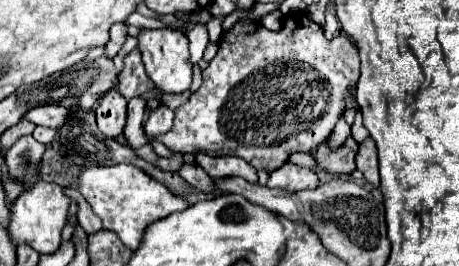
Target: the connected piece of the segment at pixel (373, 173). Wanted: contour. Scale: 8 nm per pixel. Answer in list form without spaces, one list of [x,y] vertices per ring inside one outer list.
[[[371,138],[363,140],[359,144],[359,152],[355,156],[355,162],[357,162],[357,170],[363,172],[365,180],[377,188],[379,186],[379,166],[377,166],[377,148],[375,148],[375,142]]]

